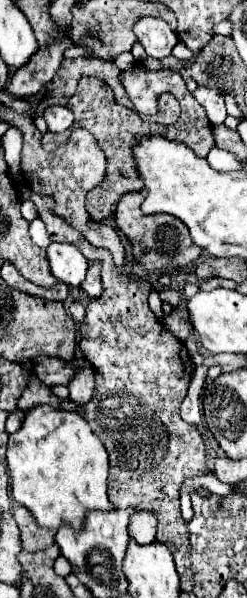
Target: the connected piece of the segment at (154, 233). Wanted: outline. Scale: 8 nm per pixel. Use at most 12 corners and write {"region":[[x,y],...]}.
{"region":[[128,192],[116,228],[146,270],[186,266],[202,250],[184,222],[142,214],[144,192]]}

